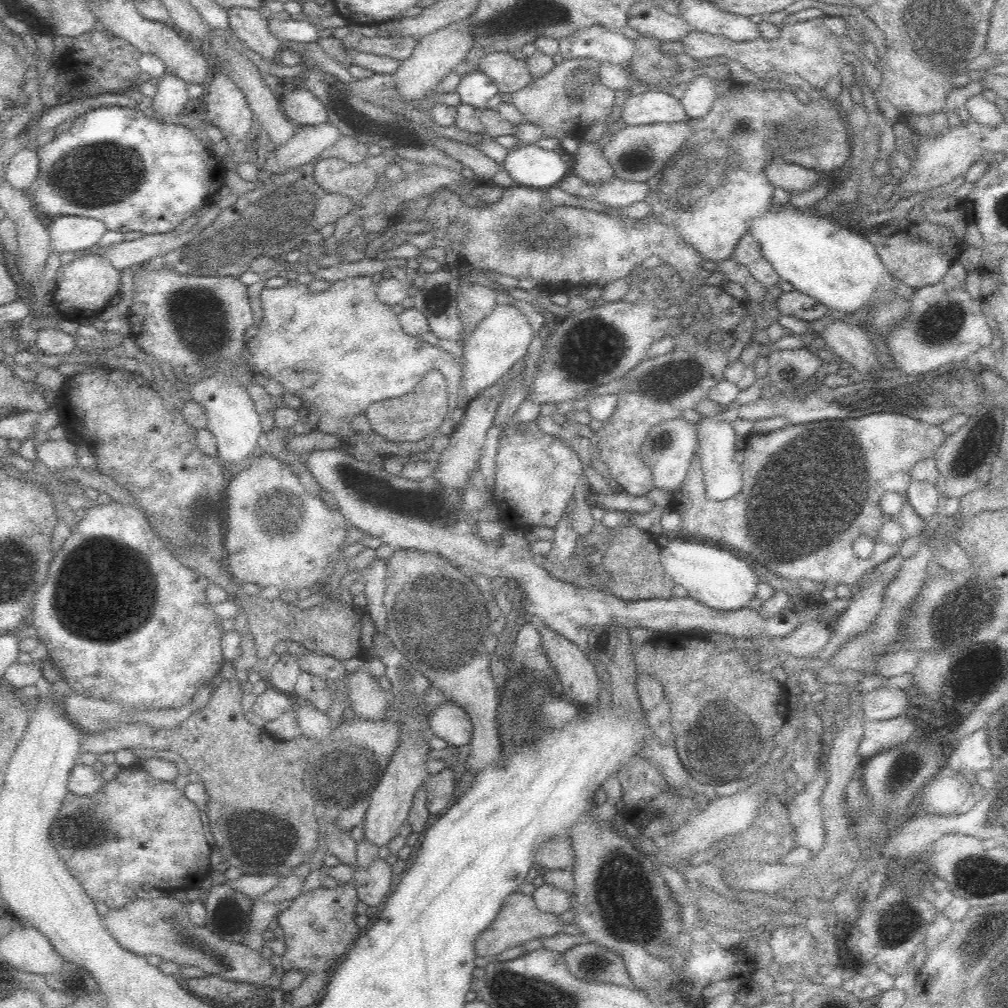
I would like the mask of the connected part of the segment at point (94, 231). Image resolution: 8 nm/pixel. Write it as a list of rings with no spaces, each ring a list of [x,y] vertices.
[[[58,216],[50,226],[50,252],[61,255],[65,252],[82,252],[86,248],[97,248],[101,237],[107,232],[104,222],[95,218],[80,218],[80,216]]]

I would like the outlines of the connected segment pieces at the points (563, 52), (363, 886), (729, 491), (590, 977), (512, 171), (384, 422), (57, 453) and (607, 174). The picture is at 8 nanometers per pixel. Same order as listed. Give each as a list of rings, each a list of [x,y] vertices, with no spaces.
[[[592,25],[559,40],[558,52],[564,59],[594,58],[629,68],[635,53],[635,41],[608,31],[606,27]]]
[[[380,857],[367,867],[355,867],[352,883],[357,889],[357,899],[368,905],[383,905],[390,893],[392,865]]]
[[[701,416],[696,422],[698,427],[697,454],[701,460],[705,495],[713,501],[729,499],[740,492],[742,488],[742,473],[740,461],[734,457],[737,451],[734,447],[735,430],[731,422],[719,420],[717,416]]]
[[[596,943],[577,944],[564,953],[570,974],[592,982],[618,986],[631,981],[622,957]]]
[[[534,144],[511,150],[502,162],[514,185],[534,189],[556,185],[568,174],[568,164],[558,152]]]
[[[429,370],[416,388],[404,396],[374,402],[364,414],[372,431],[392,442],[418,442],[434,432],[448,416],[449,399],[447,382],[439,370]]]
[[[67,436],[58,440],[46,439],[35,446],[35,454],[38,460],[42,460],[52,472],[56,472],[77,464],[78,446],[78,441]]]
[[[579,139],[574,161],[574,172],[589,183],[602,184],[615,176],[612,165],[603,153],[603,142],[586,142]]]

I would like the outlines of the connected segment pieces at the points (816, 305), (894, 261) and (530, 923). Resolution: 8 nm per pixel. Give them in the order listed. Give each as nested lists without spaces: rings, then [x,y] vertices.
[[[798,290],[782,293],[774,303],[779,315],[796,316],[796,318],[806,320],[808,323],[820,320],[820,318],[826,317],[826,314],[836,316],[836,320],[844,320],[844,316],[848,316],[848,313],[828,309],[824,304],[800,293]]]
[[[928,221],[922,224],[913,223],[897,231],[896,234],[884,236],[882,242],[877,242],[875,247],[883,264],[895,280],[913,290],[941,282],[948,270],[958,261],[963,250],[954,239],[954,231],[950,227]]]
[[[518,890],[504,900],[503,908],[496,914],[496,918],[492,920],[488,928],[482,930],[482,934],[474,942],[474,951],[476,951],[476,956],[492,960],[503,950],[513,946],[523,946],[526,942],[538,937],[554,936],[557,932],[562,931],[564,924],[566,923],[560,921],[555,914],[536,909],[533,896],[524,896]]]

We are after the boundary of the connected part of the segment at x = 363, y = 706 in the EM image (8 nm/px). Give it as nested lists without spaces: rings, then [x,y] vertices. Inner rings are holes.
[[[365,666],[345,677],[349,706],[355,716],[363,719],[384,719],[390,697],[380,687],[378,679]]]

